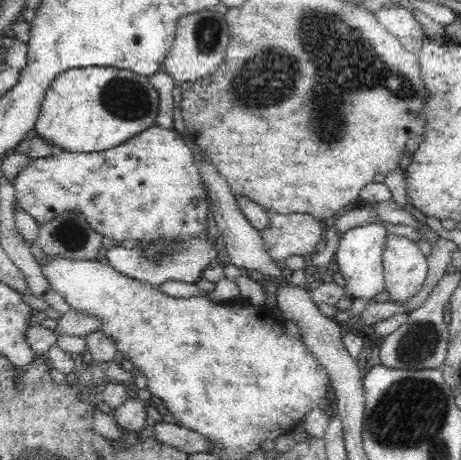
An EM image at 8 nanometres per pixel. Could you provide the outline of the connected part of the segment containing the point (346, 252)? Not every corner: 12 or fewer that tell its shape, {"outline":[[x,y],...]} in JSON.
{"outline":[[386,227],[341,234],[338,271],[352,299],[384,290]]}

